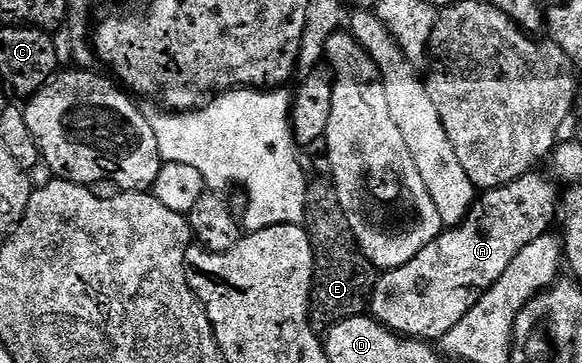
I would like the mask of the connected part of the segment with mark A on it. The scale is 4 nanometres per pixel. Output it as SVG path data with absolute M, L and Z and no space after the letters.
M530 173L519 177L515 181L511 181L502 187L496 187L490 191L485 191L484 194L474 202L473 207L467 213L467 217L456 224L452 229L442 230L426 248L420 249L411 261L407 261L399 268L393 270L386 270L384 274L378 278L377 282L373 284L372 292L367 300L367 311L372 318L376 319L378 323L382 323L388 331L393 331L402 337L410 339L423 339L426 341L441 341L444 340L445 334L451 329L455 329L455 325L459 325L459 321L463 321L463 317L467 317L467 313L472 309L473 304L479 301L479 297L484 291L489 291L491 285L495 285L495 281L499 281L499 277L503 277L503 273L507 269L507 265L511 265L511 261L515 261L515 257L519 257L519 253L523 249L527 249L527 245L531 245L531 241L535 241L541 235L546 234L550 230L549 227L554 226L555 220L559 215L559 190L553 183L548 183L543 176L538 173Z

